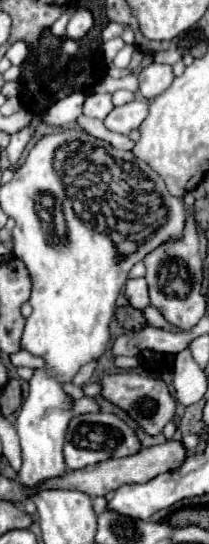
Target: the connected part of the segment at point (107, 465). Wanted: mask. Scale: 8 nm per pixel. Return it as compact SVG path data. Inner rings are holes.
M166 441L162 445L154 445L154 447L144 447L140 449L136 455L128 455L128 457L120 457L120 459L106 459L102 463L90 465L90 467L82 467L78 471L68 471L64 477L60 479L50 479L44 483L44 487L60 487L60 489L78 489L88 493L90 497L96 495L104 495L108 491L114 491L126 483L148 483L150 479L162 475L162 473L170 473L180 469L180 465L186 461L188 451L184 447L182 441Z

